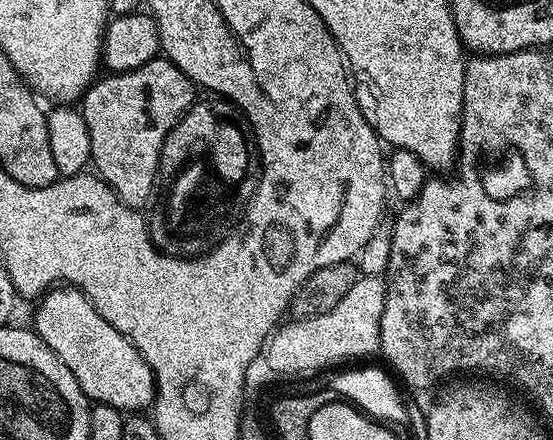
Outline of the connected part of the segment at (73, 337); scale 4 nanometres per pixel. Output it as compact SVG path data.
M55 286L37 304L33 331L76 374L87 400L107 404L123 414L142 414L153 405L156 389L148 362L144 362L129 338L100 318L85 294L73 286Z

